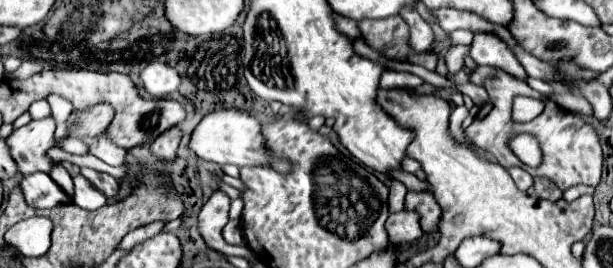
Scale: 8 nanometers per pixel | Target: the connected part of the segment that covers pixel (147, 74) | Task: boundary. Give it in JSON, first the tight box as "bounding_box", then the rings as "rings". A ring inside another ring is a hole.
{"bounding_box":[140,62,180,98],"rings":[[[160,62],[146,66],[140,72],[140,78],[142,78],[142,88],[154,98],[166,98],[168,94],[180,88],[180,74],[176,74],[172,66],[164,66]]]}

